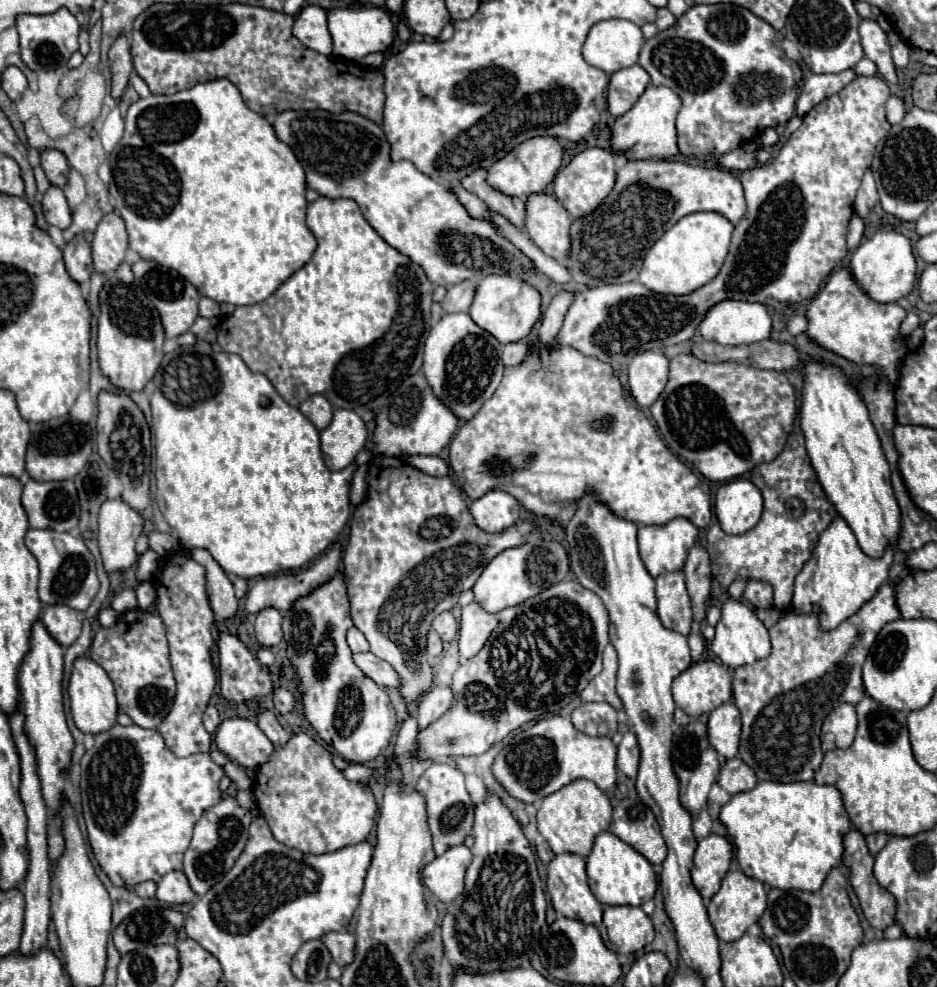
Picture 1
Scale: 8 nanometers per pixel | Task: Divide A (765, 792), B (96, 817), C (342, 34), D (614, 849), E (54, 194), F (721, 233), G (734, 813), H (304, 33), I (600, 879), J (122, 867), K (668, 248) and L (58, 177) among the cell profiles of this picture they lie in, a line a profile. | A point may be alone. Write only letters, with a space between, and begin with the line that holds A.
A G
B J
C
D I
E
F K
H
L

